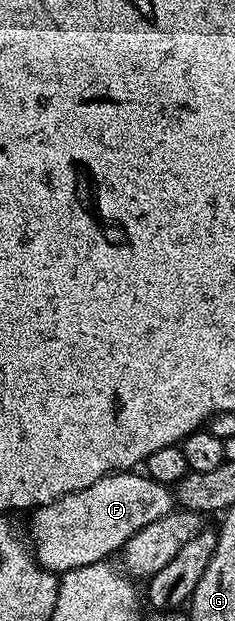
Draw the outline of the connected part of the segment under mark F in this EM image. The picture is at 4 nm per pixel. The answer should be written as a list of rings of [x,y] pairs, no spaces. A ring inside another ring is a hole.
[[[117,472],[107,474],[94,480],[94,484],[90,484],[90,488],[70,492],[50,504],[35,507],[30,514],[32,517],[32,542],[30,541],[30,546],[36,555],[37,562],[45,570],[50,570],[59,576],[66,573],[67,570],[111,559],[113,557],[111,554],[115,550],[116,553],[123,551],[130,536],[134,536],[142,528],[146,528],[146,524],[154,524],[154,520],[166,516],[173,508],[173,491],[162,485],[161,482],[152,481],[147,473]]]

